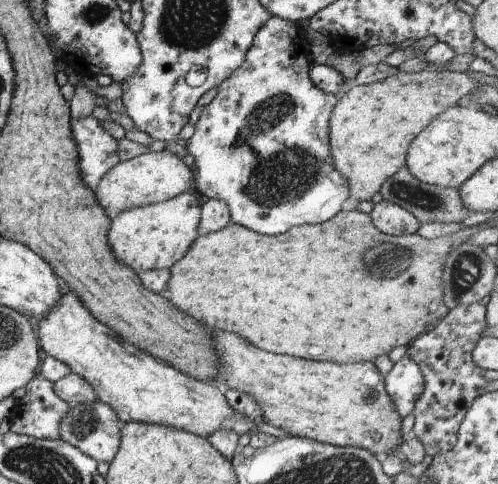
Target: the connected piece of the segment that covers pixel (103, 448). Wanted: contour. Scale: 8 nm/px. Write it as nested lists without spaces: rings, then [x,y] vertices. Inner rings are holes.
[[[74,402],[70,404],[70,410],[62,416],[60,424],[60,439],[66,441],[72,446],[76,446],[80,452],[91,456],[97,462],[108,462],[110,464],[116,454],[121,443],[121,427],[120,418],[116,416],[116,412],[108,406],[108,404],[98,402]]]

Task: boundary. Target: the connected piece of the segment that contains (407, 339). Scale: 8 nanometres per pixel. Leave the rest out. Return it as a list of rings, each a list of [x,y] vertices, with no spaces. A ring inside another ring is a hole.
[[[354,209],[352,212],[340,211],[330,221],[294,226],[284,234],[278,236],[262,236],[258,232],[234,222],[228,223],[224,228],[199,234],[186,250],[184,256],[177,260],[170,268],[170,280],[166,284],[166,290],[162,294],[182,312],[196,318],[208,328],[234,332],[246,342],[250,342],[256,348],[276,352],[276,354],[290,354],[298,358],[310,358],[310,360],[332,360],[334,363],[357,363],[360,361],[373,362],[380,356],[400,346],[409,346],[420,335],[434,330],[450,308],[444,302],[444,260],[446,256],[456,250],[458,246],[468,243],[471,234],[478,234],[482,226],[473,225],[471,228],[463,228],[458,232],[436,237],[424,238],[416,233],[404,236],[386,235],[380,232],[372,222],[371,215]]]

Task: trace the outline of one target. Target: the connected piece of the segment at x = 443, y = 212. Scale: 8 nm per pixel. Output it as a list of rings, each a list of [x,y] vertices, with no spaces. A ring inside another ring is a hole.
[[[402,166],[394,176],[388,177],[388,180],[381,185],[382,188],[380,188],[379,193],[383,200],[399,204],[402,208],[409,210],[416,216],[421,225],[428,224],[428,222],[462,223],[470,213],[473,213],[462,204],[459,188],[439,187],[422,182],[416,176],[412,176],[412,172],[406,166]]]

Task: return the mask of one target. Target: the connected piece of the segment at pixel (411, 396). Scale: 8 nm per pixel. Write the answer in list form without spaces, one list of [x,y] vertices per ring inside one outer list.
[[[404,356],[393,364],[392,370],[385,376],[385,389],[394,408],[404,419],[414,412],[416,400],[424,392],[424,376],[420,368]]]

